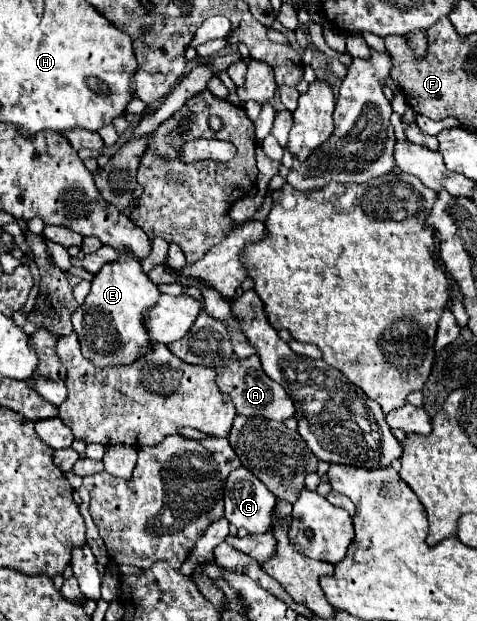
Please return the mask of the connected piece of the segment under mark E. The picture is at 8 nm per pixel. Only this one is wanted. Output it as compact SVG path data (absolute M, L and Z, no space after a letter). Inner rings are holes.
M122 252L118 260L102 266L92 280L84 304L72 314L72 326L78 334L84 358L96 362L96 366L120 366L146 354L150 350L150 338L144 334L140 314L148 310L158 296L158 286L142 272L142 262L136 256Z

